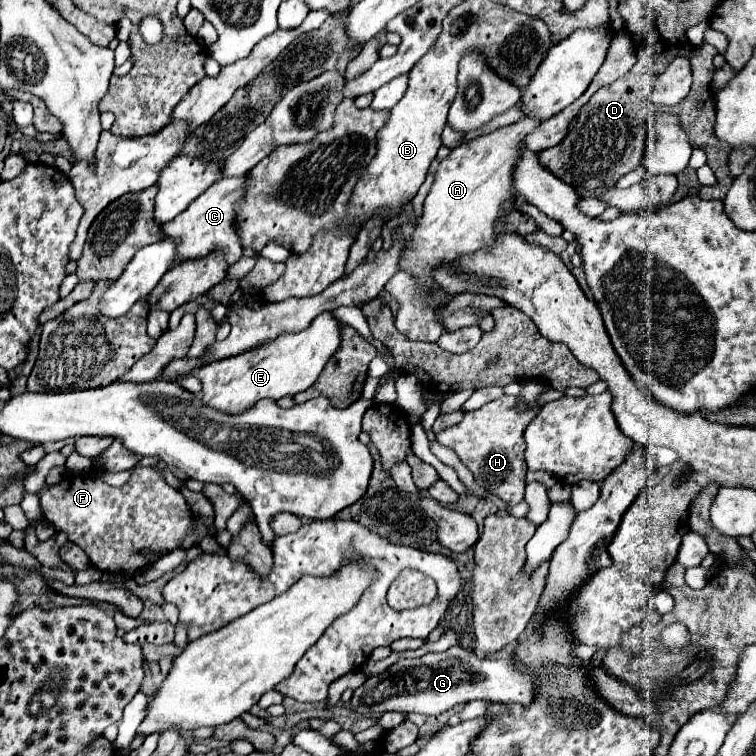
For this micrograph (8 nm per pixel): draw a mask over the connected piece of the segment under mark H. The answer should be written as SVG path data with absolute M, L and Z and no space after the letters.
M500 396L478 410L466 412L460 424L436 434L436 440L442 446L448 446L458 454L480 486L506 502L506 510L512 510L524 500L524 476L528 470L524 464L524 430L538 412L536 406L516 404L520 404L516 396Z

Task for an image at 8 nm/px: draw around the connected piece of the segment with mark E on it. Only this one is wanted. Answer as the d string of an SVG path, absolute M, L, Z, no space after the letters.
M322 312L322 314L318 314L318 316L316 316L316 318L314 318L314 320L312 320L312 324L310 324L310 326L308 326L308 328L304 328L304 330L300 330L300 332L284 332L284 334L280 334L280 336L278 336L278 338L274 338L274 340L270 340L270 342L266 342L266 344L260 344L260 346L256 346L256 348L250 348L250 350L246 350L246 352L242 352L242 354L236 354L236 356L230 356L230 358L224 358L224 360L216 360L216 362L212 362L212 364L206 364L206 366L202 366L202 367L201 367L201 368L198 368L198 370L192 370L192 371L191 371L191 372L190 372L190 373L189 373L189 374L187 374L187 375L185 375L185 376L181 376L181 377L180 377L180 378L179 378L179 379L178 379L178 382L180 382L180 381L181 381L181 380L182 380L182 379L183 379L183 378L185 378L185 377L186 377L186 376L188 376L188 375L194 375L194 376L196 376L196 378L200 378L200 380L202 380L202 400L204 400L204 404L208 404L208 406L212 406L212 408L216 408L216 410L224 410L224 412L242 412L242 410L244 410L244 408L248 408L248 406L252 406L252 402L256 402L256 400L260 400L260 398L272 398L272 400L278 400L278 398L282 398L282 396L286 396L286 394L290 394L290 396L294 396L294 394L296 394L296 392L302 392L302 390L306 390L306 388L310 388L310 386L312 386L312 384L314 384L314 382L316 382L316 380L318 380L318 376L320 376L320 372L322 372L322 370L324 370L324 366L326 366L326 364L328 364L328 360L330 360L330 358L332 358L332 354L334 354L334 352L336 352L336 350L338 350L338 348L340 348L340 344L342 344L342 324L340 324L340 322L338 322L338 320L336 320L336 316L334 316L334 314L332 314L332 312Z

